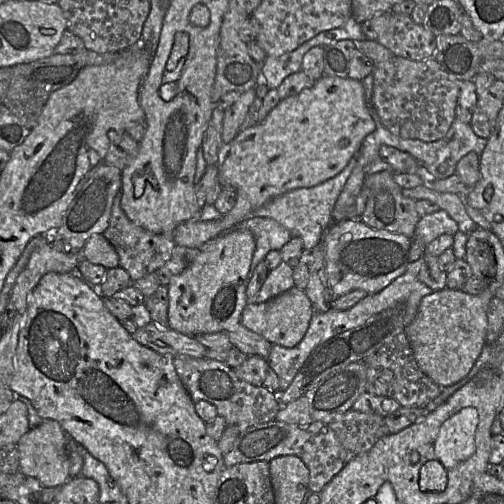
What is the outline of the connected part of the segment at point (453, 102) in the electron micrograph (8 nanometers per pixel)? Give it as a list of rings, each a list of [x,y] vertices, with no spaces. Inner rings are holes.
[[[392,56],[374,63],[372,102],[382,125],[396,136],[433,142],[442,139],[456,118],[461,83],[446,72],[435,58],[413,61]]]

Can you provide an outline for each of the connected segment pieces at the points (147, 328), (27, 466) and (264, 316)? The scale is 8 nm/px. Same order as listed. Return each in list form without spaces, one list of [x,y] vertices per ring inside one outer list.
[[[152,320],[138,328],[132,337],[141,345],[174,358],[204,358],[208,350],[194,336],[184,335],[170,328],[160,328]]]
[[[43,420],[40,425],[24,434],[16,444],[19,471],[27,477],[36,478],[45,487],[60,487],[65,484],[70,478],[67,442],[68,435],[57,421]]]
[[[294,286],[266,302],[246,304],[240,316],[240,324],[261,335],[271,344],[292,348],[304,337],[312,314],[310,299],[303,290]]]

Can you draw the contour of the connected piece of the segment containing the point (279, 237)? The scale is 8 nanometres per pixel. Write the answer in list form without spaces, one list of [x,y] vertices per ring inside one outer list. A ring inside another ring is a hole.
[[[250,215],[238,227],[251,232],[255,239],[255,250],[247,275],[247,280],[253,274],[259,262],[265,259],[271,250],[280,250],[290,239],[291,233],[280,223],[272,218]]]

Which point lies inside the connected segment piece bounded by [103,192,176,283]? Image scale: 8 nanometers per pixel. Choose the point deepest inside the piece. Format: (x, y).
(140, 252)

